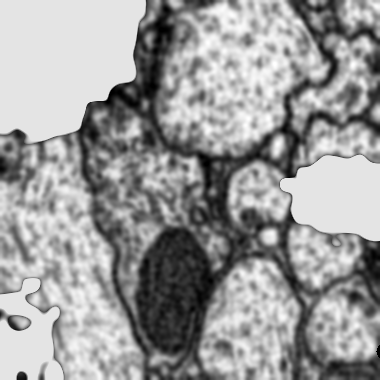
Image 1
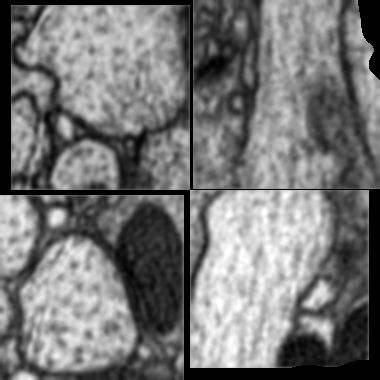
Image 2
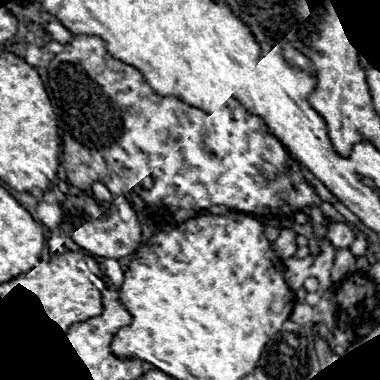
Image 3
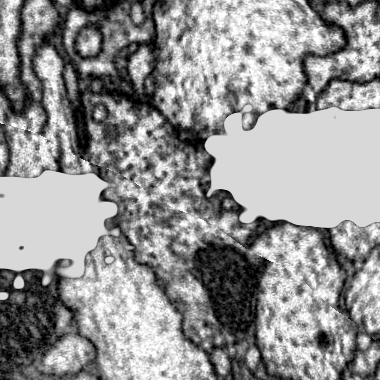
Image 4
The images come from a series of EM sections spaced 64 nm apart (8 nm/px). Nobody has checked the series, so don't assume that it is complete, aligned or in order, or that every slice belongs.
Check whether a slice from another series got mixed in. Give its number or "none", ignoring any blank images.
none

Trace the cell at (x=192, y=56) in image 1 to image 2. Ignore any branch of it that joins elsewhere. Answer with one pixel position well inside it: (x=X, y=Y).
(x=128, y=60)

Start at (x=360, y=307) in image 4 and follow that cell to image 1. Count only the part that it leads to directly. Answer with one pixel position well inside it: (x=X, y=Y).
(x=344, y=327)

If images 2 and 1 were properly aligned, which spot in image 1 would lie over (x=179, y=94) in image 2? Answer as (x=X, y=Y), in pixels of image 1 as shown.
(x=161, y=117)

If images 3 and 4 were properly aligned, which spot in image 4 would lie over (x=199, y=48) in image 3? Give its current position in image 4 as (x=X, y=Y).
(x=98, y=284)

